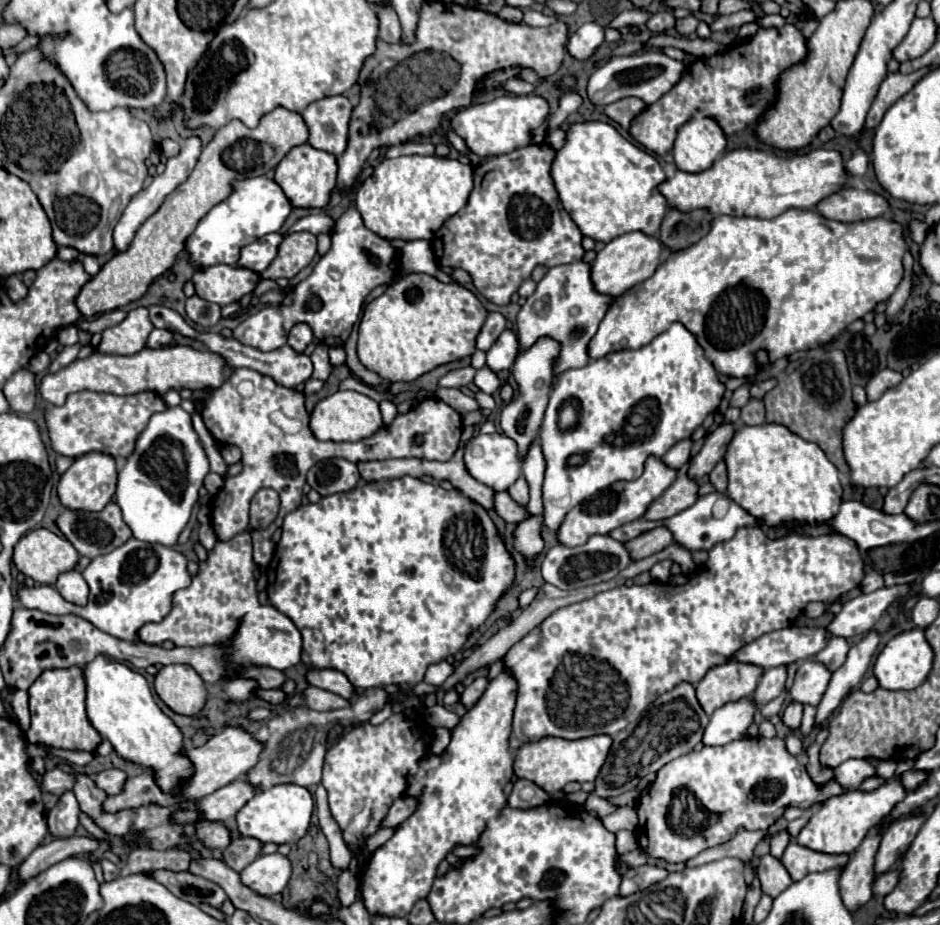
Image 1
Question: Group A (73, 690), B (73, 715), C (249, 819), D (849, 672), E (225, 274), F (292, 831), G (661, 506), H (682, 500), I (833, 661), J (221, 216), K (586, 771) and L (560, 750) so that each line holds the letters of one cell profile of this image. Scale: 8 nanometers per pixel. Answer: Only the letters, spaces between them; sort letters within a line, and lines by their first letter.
A B
C F
D
E
G H
I
J
K L

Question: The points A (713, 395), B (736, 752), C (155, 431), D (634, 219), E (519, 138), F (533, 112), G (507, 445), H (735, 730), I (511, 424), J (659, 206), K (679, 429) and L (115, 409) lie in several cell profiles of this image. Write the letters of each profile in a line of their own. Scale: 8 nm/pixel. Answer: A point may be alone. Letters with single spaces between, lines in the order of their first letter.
A K
B
C
D J
E F
G
H
I
L

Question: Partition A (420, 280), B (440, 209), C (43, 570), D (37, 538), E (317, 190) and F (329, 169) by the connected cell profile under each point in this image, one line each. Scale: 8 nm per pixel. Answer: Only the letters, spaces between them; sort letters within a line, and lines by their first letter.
A
B
C D
E F

